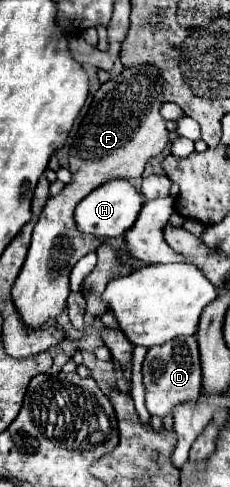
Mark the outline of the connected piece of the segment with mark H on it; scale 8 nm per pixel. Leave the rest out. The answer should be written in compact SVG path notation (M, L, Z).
M113 178L105 184L101 184L99 188L95 188L89 196L85 196L75 210L75 222L77 228L81 232L99 236L99 238L107 238L107 236L121 236L125 234L133 222L137 220L137 214L141 210L143 202L141 202L141 194L129 184L129 180L125 178Z

